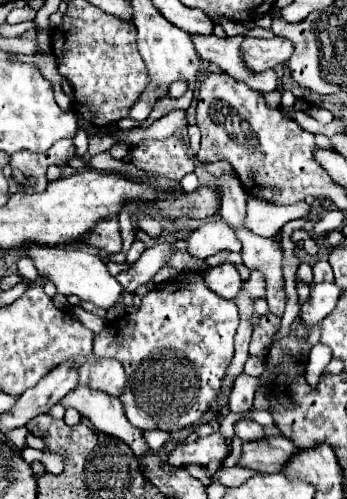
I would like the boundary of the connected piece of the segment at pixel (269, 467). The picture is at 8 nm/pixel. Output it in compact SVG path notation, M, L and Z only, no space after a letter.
M264 436L254 442L242 442L242 454L236 466L252 468L262 474L280 472L298 448L284 436Z

